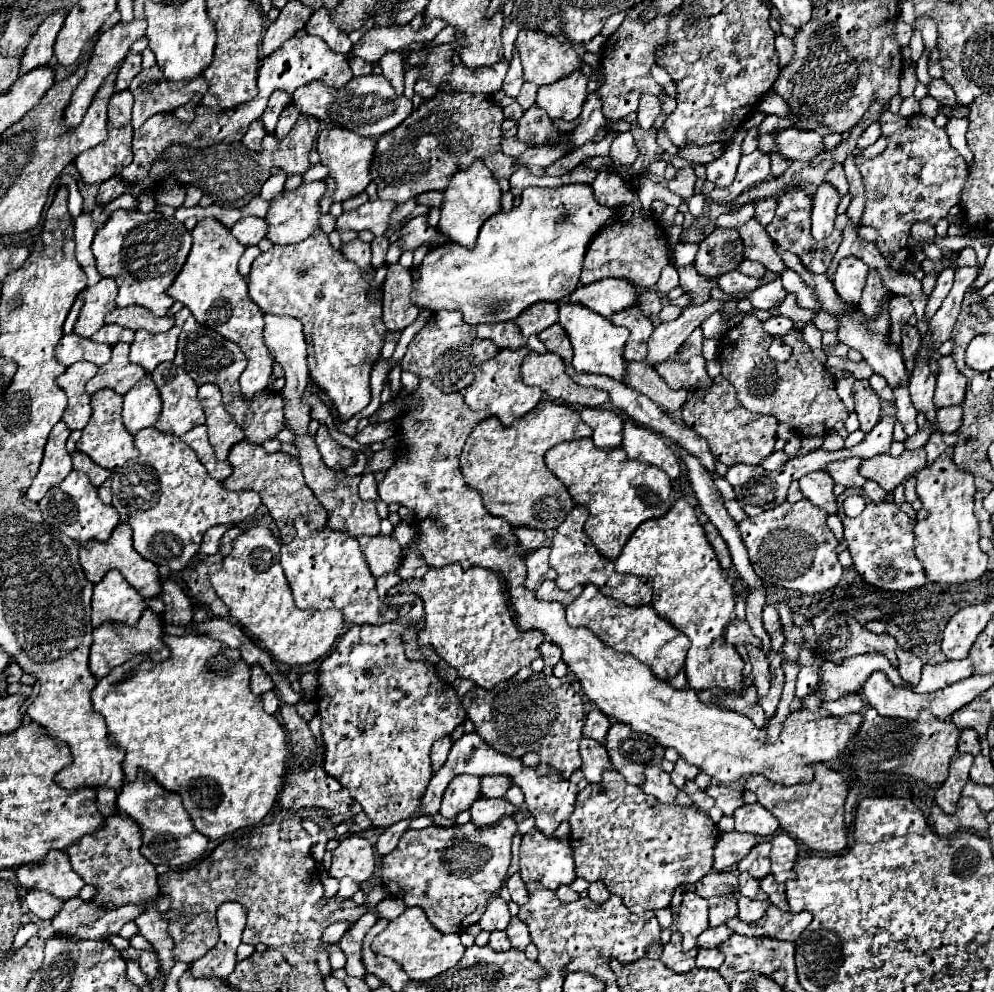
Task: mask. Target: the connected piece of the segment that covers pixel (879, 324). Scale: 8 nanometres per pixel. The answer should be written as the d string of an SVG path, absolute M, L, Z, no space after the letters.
M775 243L775 251L777 251L777 255L783 259L785 267L793 269L795 273L799 273L799 277L803 279L803 283L805 283L807 287L815 289L815 297L817 297L819 305L821 305L829 315L833 315L833 317L837 319L837 323L839 323L839 327L837 327L837 337L839 337L841 343L845 343L849 349L861 351L863 357L865 357L865 361L873 367L873 371L879 373L879 375L883 375L891 387L909 381L909 375L907 375L907 371L905 371L905 367L903 367L901 351L899 351L899 347L889 339L889 335L891 335L891 325L889 325L889 299L887 299L887 297L885 297L885 299L881 301L881 305L879 305L879 315L877 315L875 319L869 319L869 317L861 315L861 311L859 311L855 305L847 305L847 303L843 303L843 301L839 299L839 295L835 293L835 287L833 287L831 279L829 279L825 273L819 275L819 273L807 271L807 267L803 267L803 263L801 263L801 259L799 259L797 255L781 249L777 243Z

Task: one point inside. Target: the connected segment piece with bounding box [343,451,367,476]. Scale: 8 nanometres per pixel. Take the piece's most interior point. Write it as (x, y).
(357, 469)

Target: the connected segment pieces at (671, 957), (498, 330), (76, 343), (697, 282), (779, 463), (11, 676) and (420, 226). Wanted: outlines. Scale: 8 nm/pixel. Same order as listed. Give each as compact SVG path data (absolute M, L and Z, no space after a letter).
M675 931L671 935L671 941L663 947L661 953L661 961L675 973L687 973L695 967L695 957L697 957L697 949L691 949L687 953L681 951L681 935L679 931Z
M507 321L507 323L491 323L491 325L477 325L475 331L477 331L477 337L495 341L499 349L511 349L511 351L515 351L517 347L525 347L527 345L529 349L533 349L537 353L547 351L545 345L539 341L537 335L523 337L521 331L519 331L519 327L513 321Z
M71 333L71 335L61 337L55 349L55 355L59 363L63 363L65 367L71 367L77 361L89 361L95 365L103 365L111 359L111 347Z
M683 265L683 267L677 267L677 273L679 273L679 285L683 287L685 293L689 293L693 297L693 305L699 305L703 301L709 299L709 289L715 287L715 279L703 279L697 269L693 265Z
M775 451L775 453L771 453L761 465L767 469L767 471L775 471L775 469L779 469L779 467L783 467L785 463L787 463L787 455L783 453L783 451Z
M11 661L9 667L7 667L7 683L25 683L25 685L31 685L33 683L33 677L27 675L27 673L23 673L19 669L19 665Z
M427 215L413 217L401 231L403 249L417 249L423 243L431 243L431 247L445 243L447 239L427 223Z

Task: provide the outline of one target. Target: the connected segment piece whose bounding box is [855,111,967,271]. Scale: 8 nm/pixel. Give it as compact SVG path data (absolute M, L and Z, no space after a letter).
M885 111L879 117L882 135L889 135L889 145L877 157L865 159L855 156L855 163L865 186L865 211L863 225L879 229L875 245L885 259L901 271L909 259L907 237L913 221L937 223L947 211L957 205L959 191L967 179L965 159L949 145L945 129L933 125L933 119L921 113L903 117Z

